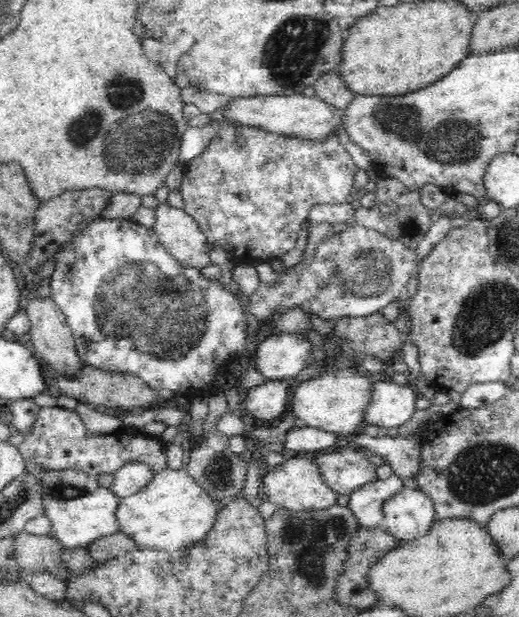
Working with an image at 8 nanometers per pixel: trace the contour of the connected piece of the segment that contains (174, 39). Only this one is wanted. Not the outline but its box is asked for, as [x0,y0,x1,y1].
[142,31,194,77]

